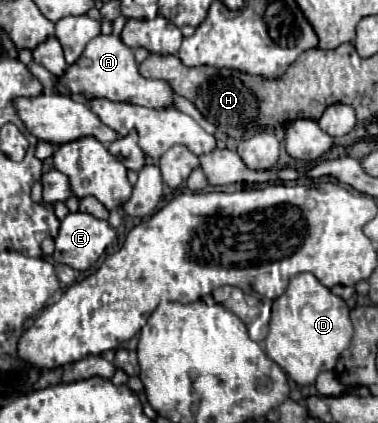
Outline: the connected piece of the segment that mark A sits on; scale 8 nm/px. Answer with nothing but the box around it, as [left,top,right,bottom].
[56,34,172,108]

